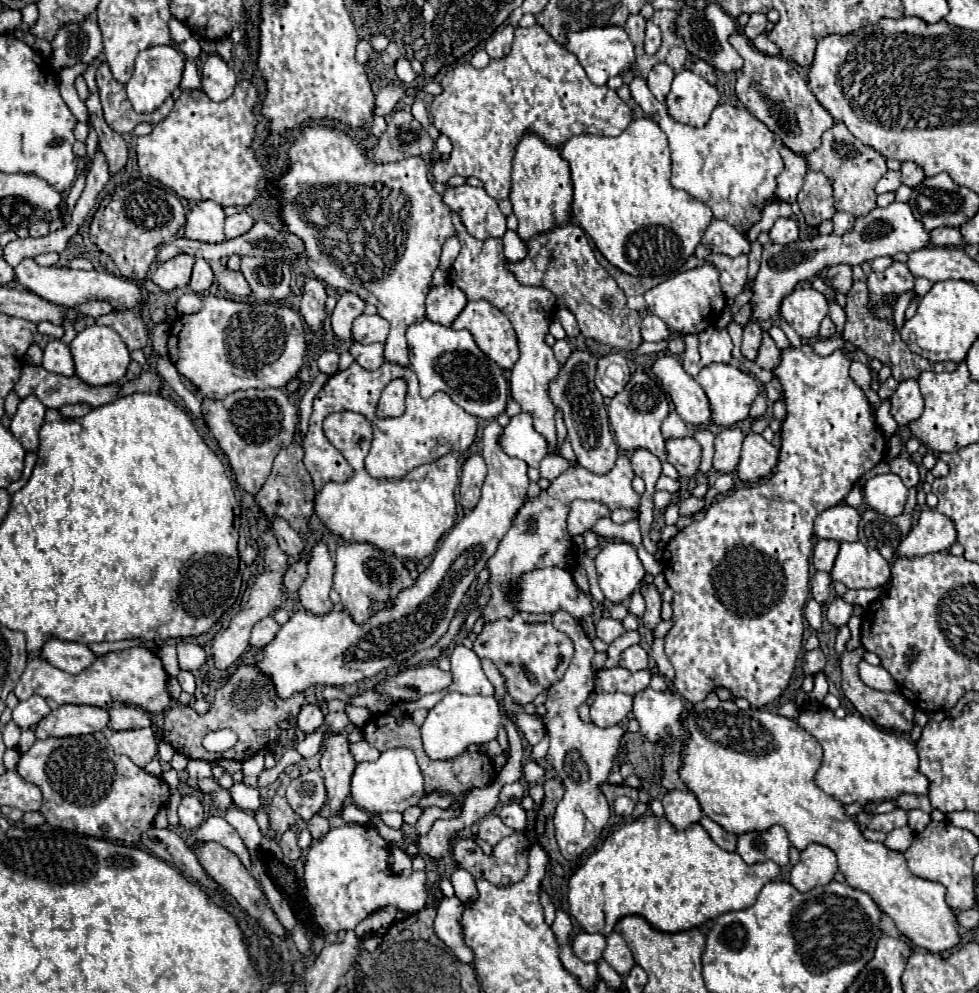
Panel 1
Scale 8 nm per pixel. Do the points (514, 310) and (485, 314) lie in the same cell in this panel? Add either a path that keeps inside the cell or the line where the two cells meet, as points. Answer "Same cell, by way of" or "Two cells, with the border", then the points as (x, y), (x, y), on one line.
Two cells, with the border (469, 300), (485, 299), (489, 301), (512, 322), (512, 327), (514, 327), (514, 331), (516, 331), (518, 336), (519, 359), (508, 374)

